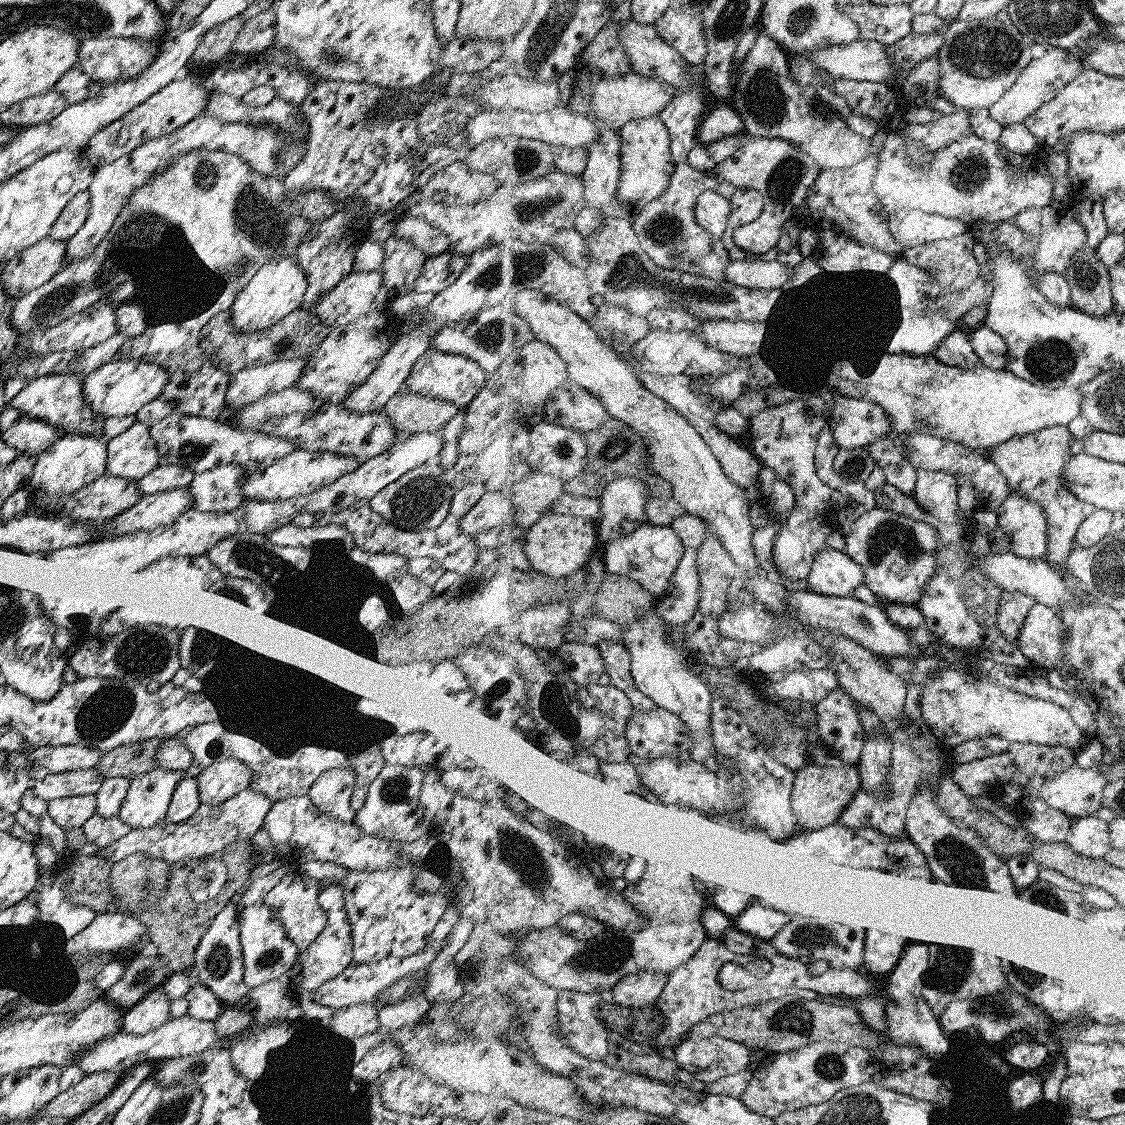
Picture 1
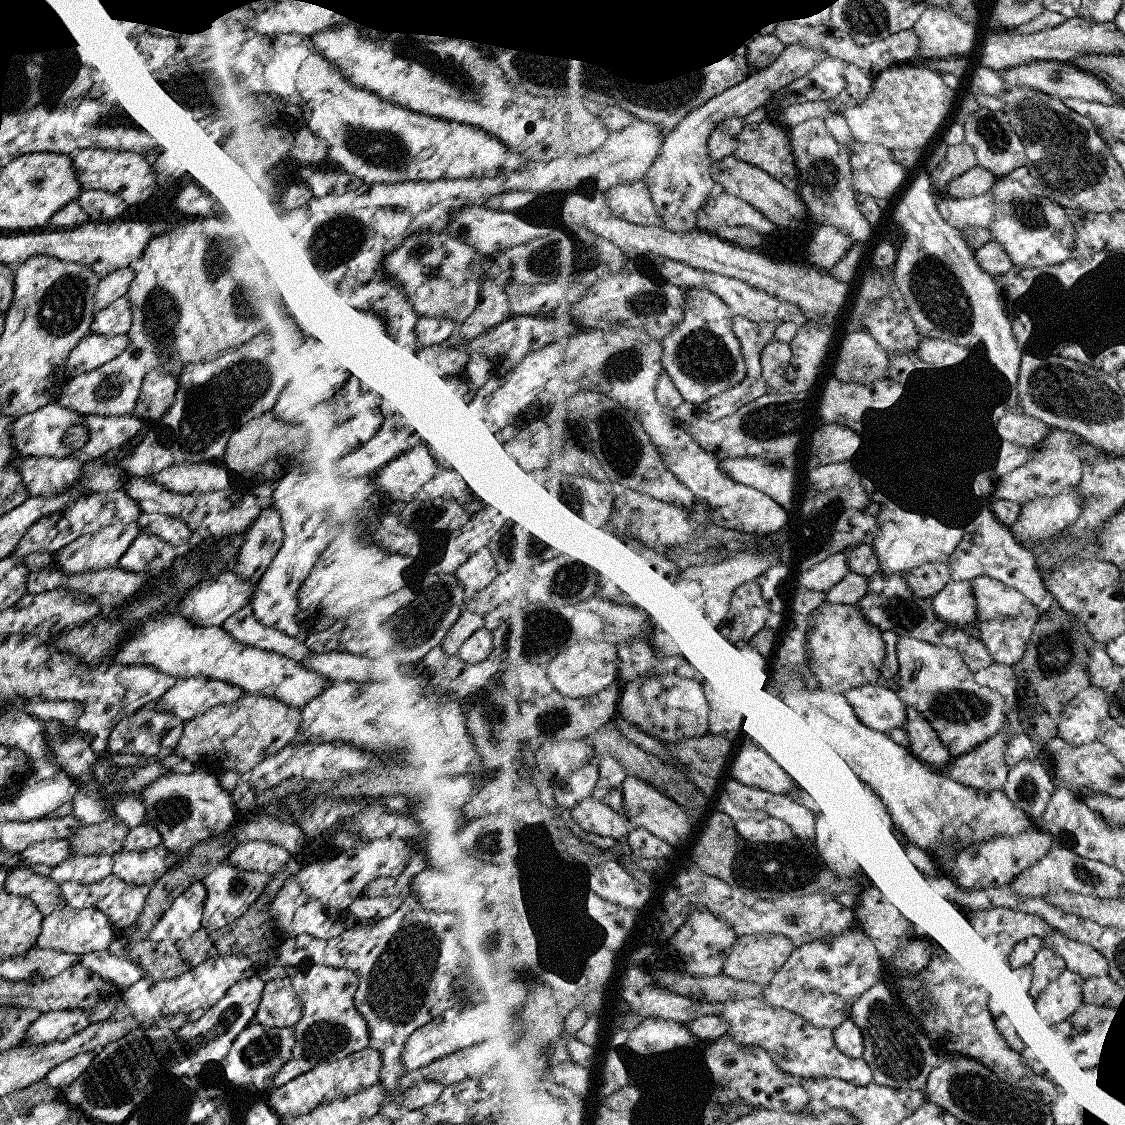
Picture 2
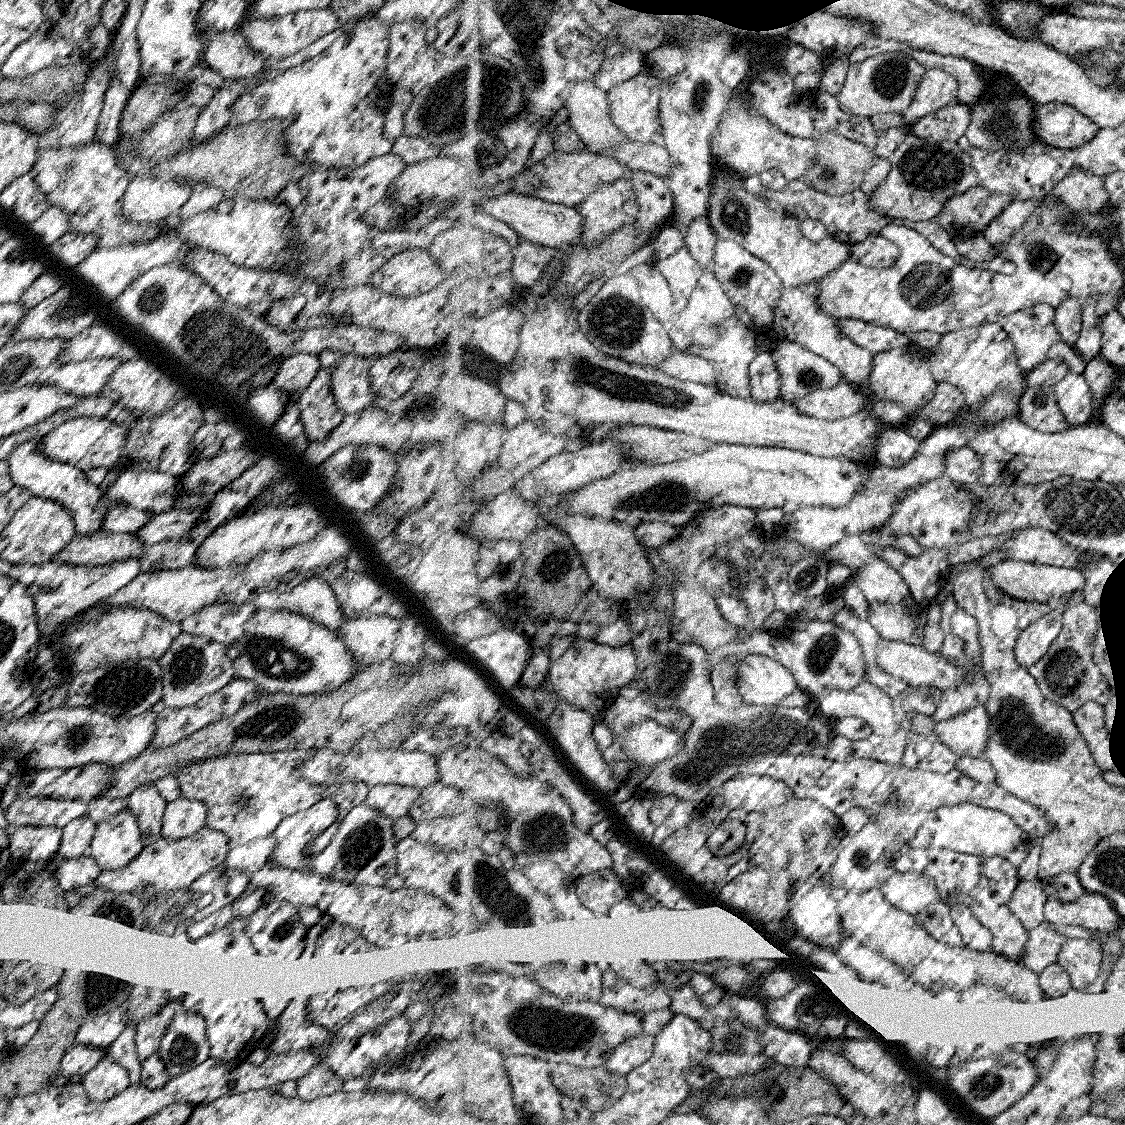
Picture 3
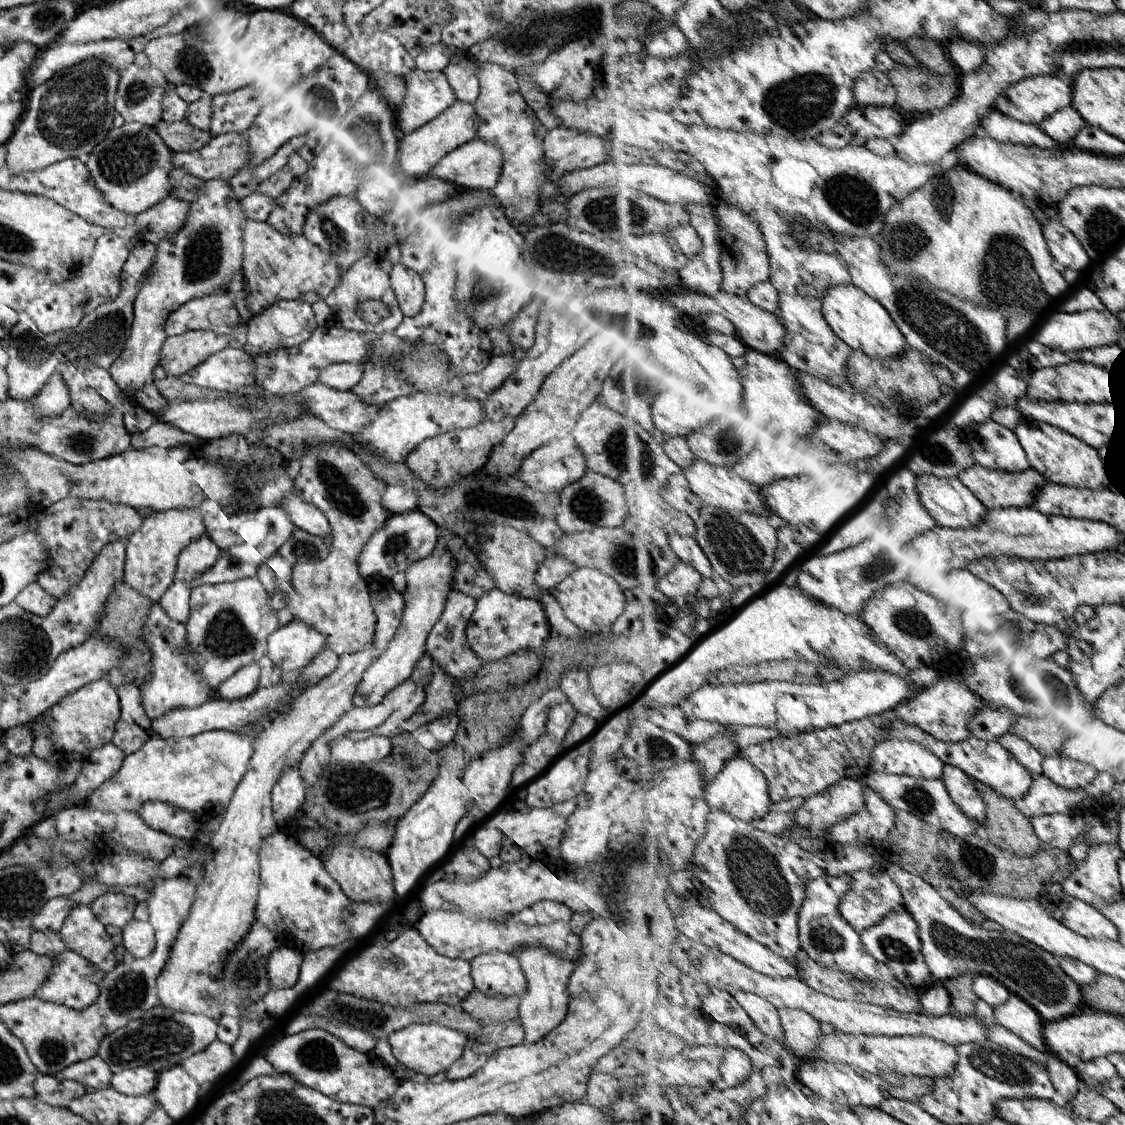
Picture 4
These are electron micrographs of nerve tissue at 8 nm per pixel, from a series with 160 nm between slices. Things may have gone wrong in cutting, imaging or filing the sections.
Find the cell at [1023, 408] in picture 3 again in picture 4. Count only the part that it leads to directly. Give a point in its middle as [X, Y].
[35, 345]

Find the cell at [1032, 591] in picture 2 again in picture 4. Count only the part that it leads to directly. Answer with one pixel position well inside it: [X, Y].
[15, 647]

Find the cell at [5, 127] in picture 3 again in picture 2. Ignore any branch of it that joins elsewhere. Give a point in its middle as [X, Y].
[29, 189]

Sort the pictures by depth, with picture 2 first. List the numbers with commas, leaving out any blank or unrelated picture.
2, 4, 1, 3

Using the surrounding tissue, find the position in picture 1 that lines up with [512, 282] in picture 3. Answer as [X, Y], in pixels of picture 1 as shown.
[557, 193]

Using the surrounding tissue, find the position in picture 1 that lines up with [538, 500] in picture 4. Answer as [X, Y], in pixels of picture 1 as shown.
[608, 439]

